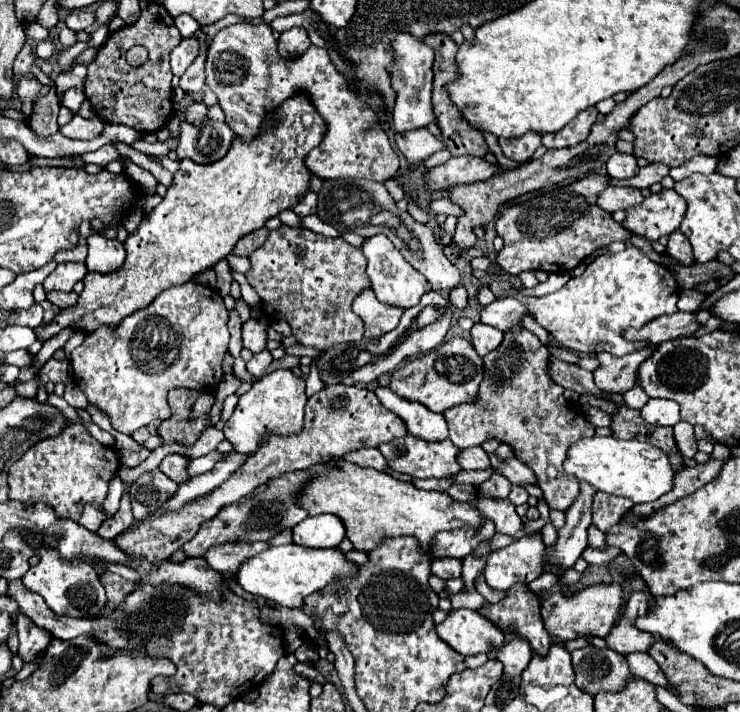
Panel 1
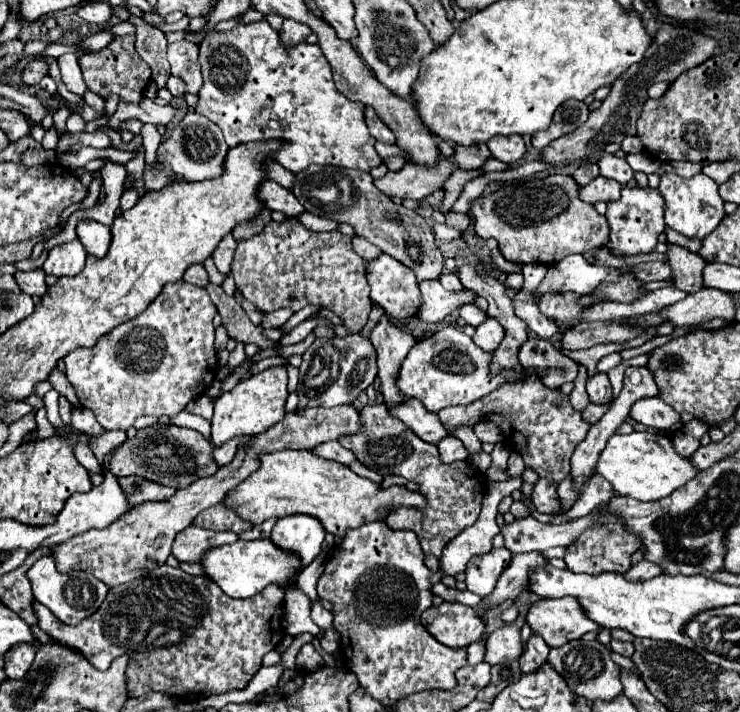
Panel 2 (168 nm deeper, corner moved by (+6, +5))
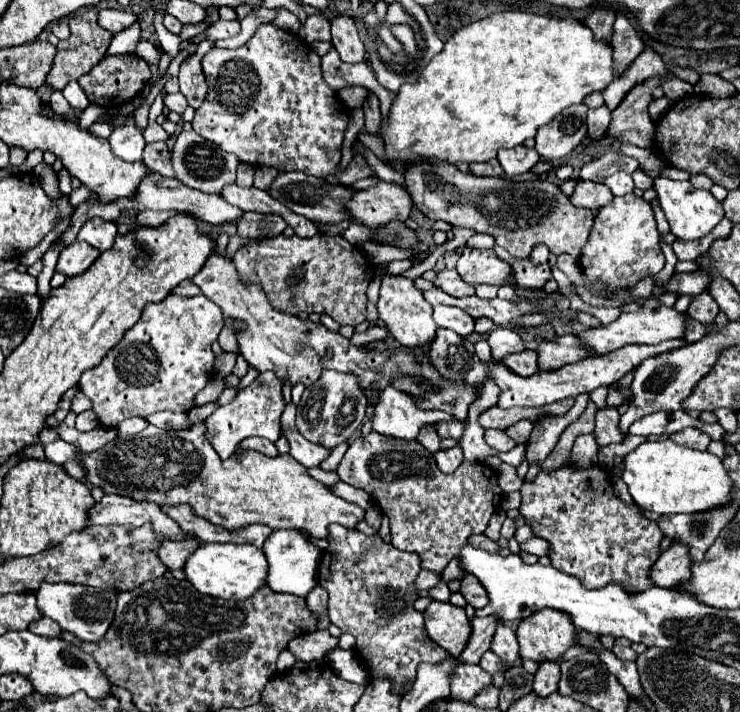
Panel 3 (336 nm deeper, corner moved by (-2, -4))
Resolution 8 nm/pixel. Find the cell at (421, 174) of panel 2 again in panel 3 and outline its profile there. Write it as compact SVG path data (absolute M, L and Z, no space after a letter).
M384 181L354 193L348 201L352 221L370 229L384 227L390 221L406 221L412 207L412 197L404 187Z

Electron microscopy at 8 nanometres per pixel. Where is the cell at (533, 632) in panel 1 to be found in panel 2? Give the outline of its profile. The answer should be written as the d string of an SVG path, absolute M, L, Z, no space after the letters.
M532 634L530 640L526 642L524 654L520 656L520 668L522 672L536 672L548 658L550 648L544 644L544 640L540 640L540 636Z

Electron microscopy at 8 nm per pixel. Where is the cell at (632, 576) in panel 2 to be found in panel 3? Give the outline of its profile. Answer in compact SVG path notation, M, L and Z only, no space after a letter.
M672 541L672 545L654 563L650 577L658 587L674 587L690 579L690 565L688 545L676 545L676 541Z

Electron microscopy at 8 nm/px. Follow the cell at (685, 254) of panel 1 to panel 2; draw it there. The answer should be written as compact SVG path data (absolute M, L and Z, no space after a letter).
M670 242L666 246L668 246L666 256L668 256L668 264L672 264L672 278L674 278L676 286L690 294L698 292L704 286L702 270L704 270L704 264L708 264L708 262L684 246L670 244Z

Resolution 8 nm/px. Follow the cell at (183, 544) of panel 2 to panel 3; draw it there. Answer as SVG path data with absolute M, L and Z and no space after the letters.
M188 539L188 541L164 541L160 545L158 557L168 569L180 569L184 565L184 561L188 559L188 555L192 555L198 547L200 547L200 541L194 541L194 539Z

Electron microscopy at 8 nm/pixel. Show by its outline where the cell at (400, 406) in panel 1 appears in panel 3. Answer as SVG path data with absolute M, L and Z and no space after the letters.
M426 425L426 427L422 427L422 429L420 429L418 441L420 441L426 449L430 449L432 453L436 453L436 451L440 451L440 449L450 449L450 447L458 445L458 441L438 437L438 435L436 435L436 431L432 429L432 425Z

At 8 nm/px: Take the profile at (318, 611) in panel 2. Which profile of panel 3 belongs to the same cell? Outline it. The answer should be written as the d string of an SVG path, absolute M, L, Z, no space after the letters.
M316 585L316 587L312 589L312 593L308 593L306 603L308 603L310 611L312 611L316 617L320 617L322 613L326 613L326 605L328 605L328 593L326 593L326 589L324 589L322 585Z

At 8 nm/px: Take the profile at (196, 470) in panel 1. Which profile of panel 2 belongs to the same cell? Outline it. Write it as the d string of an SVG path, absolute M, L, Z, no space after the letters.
M242 436L242 438L230 440L228 444L222 444L220 448L214 448L214 450L212 450L212 456L214 456L216 464L218 464L218 466L230 464L232 458L234 458L234 454L236 454L236 448L238 448L240 444L248 444L248 442L250 442L250 436Z

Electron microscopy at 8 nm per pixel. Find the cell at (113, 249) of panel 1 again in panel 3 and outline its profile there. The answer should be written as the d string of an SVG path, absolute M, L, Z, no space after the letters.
M100 217L88 219L78 233L78 241L86 241L88 245L92 245L100 251L110 249L114 243L114 237L116 237L116 225L112 221L104 221Z

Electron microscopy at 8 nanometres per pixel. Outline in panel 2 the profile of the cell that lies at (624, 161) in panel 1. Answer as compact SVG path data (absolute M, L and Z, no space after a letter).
M606 154L598 160L598 166L600 166L600 174L606 176L606 178L612 178L620 184L626 184L632 176L634 176L634 170L630 168L630 164L616 156L616 154Z

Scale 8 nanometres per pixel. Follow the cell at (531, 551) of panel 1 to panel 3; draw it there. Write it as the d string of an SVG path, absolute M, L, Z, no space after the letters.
M464 575L464 579L460 581L460 593L468 601L468 605L472 605L474 609L482 609L488 603L488 595L484 587L472 575Z

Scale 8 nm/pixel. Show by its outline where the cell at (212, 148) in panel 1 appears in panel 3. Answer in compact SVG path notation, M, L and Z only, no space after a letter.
M182 131L172 147L172 165L176 171L176 177L188 185L190 189L202 191L202 193L220 193L220 189L228 183L234 183L236 179L236 167L238 157L232 153L222 151L218 145L212 145L210 141L204 141L194 131Z

